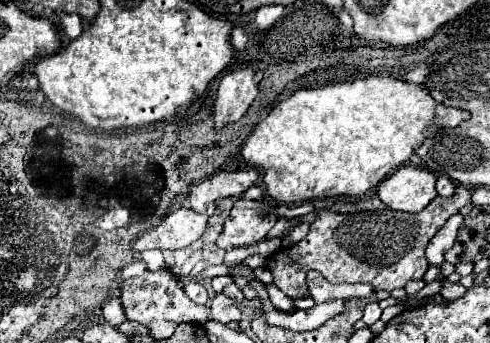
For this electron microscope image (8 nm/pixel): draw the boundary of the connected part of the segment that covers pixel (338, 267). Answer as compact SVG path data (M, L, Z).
M461 185L457 189L459 189L459 193L455 193L453 197L437 195L423 211L419 211L415 215L403 213L403 211L393 211L389 207L385 207L383 211L361 211L361 213L333 213L329 209L319 211L315 221L311 223L309 233L299 243L281 247L275 255L271 255L267 259L267 269L273 273L273 285L291 299L303 299L303 297L309 297L309 287L305 283L305 275L309 269L319 271L329 283L371 283L375 291L379 291L379 289L393 291L393 289L405 287L407 281L421 279L425 275L425 271L429 269L429 263L425 259L427 243L435 237L435 233L447 223L447 219L451 215L459 213L459 209L463 205L471 203L469 189L465 189Z

